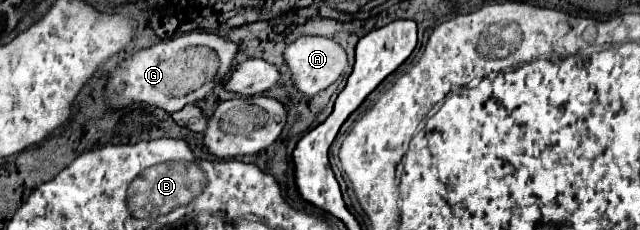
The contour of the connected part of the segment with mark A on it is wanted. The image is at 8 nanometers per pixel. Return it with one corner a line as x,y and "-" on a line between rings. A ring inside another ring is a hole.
298,37
294,43
290,43
284,49
284,63
290,67
292,71
292,85
304,95
304,97
312,97
318,91
326,89
328,85
332,85
346,67
346,53
344,49
328,39
328,37

